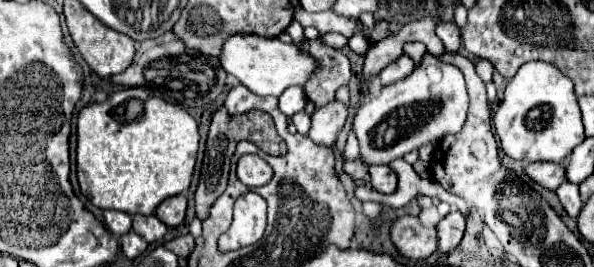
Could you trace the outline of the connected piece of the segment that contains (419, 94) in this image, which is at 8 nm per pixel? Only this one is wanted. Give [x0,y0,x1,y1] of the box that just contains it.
[353,51,467,165]

